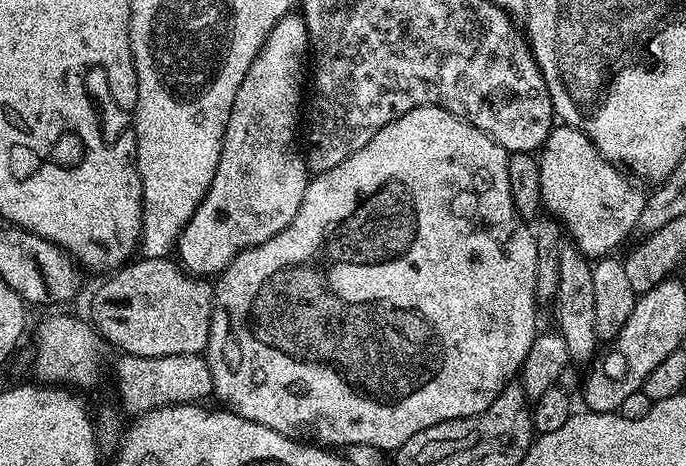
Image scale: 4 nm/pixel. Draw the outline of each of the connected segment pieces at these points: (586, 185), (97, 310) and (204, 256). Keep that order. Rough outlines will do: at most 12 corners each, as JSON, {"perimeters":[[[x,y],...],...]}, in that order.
{"perimeters":[[[563,122],[539,149],[542,205],[582,255],[634,232],[645,197]],[[166,256],[133,259],[92,296],[117,353],[207,349],[213,289]],[[303,15],[273,26],[178,260],[219,274],[290,226],[310,179]]]}

